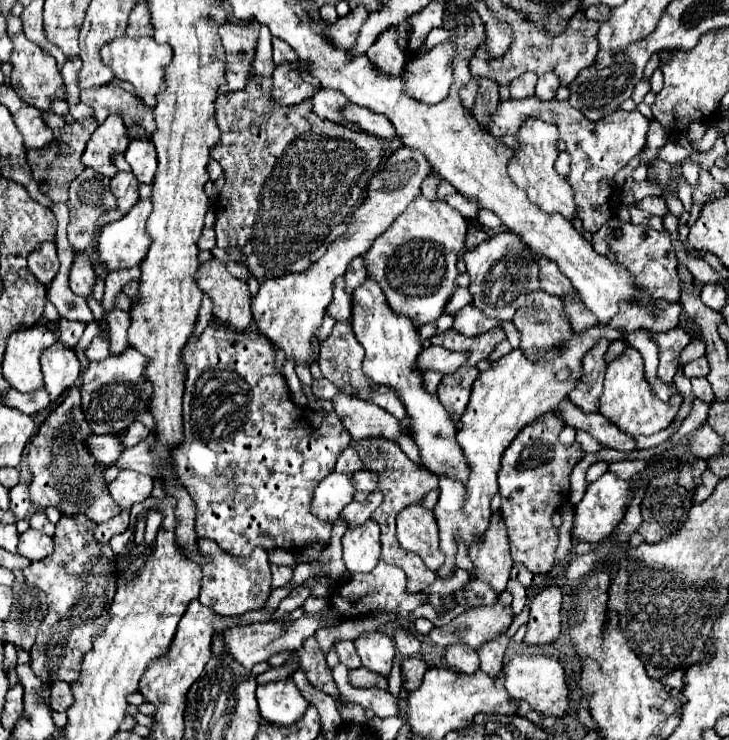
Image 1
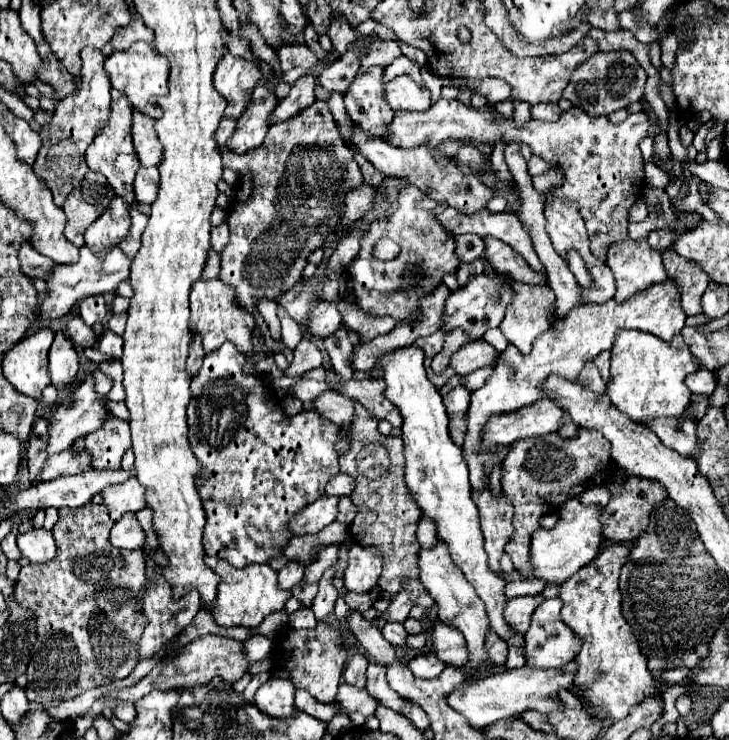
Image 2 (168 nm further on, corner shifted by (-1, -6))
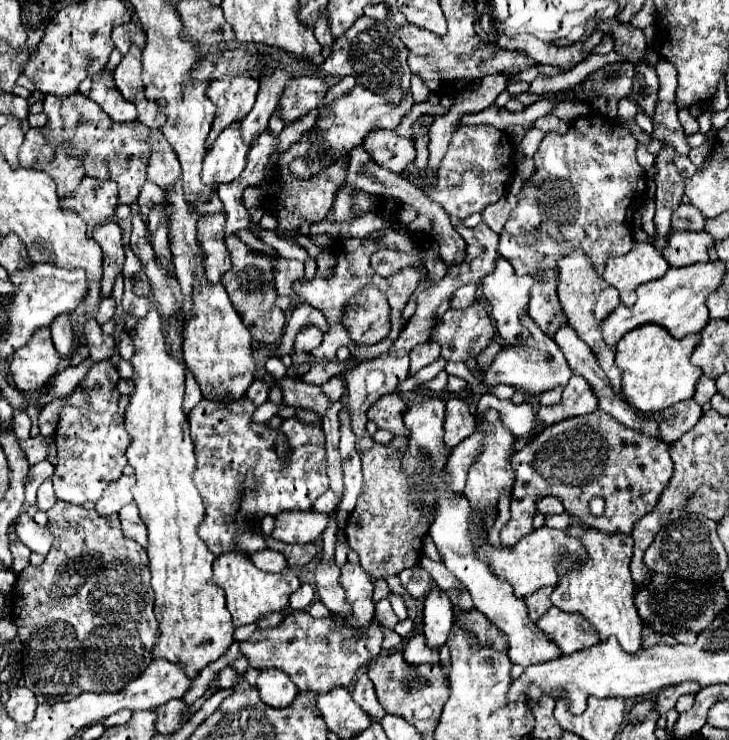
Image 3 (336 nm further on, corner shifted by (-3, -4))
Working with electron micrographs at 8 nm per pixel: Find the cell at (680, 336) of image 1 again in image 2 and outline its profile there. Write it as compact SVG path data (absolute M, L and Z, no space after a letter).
M621 331L611 349L611 379L607 383L607 395L621 413L637 423L647 423L655 417L681 417L691 403L685 375L695 369L697 365L691 361L689 345L681 335L665 342L645 331Z

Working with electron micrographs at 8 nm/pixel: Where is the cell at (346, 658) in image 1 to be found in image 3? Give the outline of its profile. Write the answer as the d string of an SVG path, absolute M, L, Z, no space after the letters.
M365 673L353 685L353 699L371 717L371 721L381 723L381 719L385 717L385 709L379 705L375 691L373 691L373 683L369 681L369 677Z

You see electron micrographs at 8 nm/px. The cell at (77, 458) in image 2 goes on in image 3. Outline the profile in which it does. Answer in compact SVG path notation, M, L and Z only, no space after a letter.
M41 461L37 465L33 465L27 473L27 481L25 481L25 503L27 505L35 505L37 503L37 489L39 485L49 479L53 475L55 467L49 461Z

